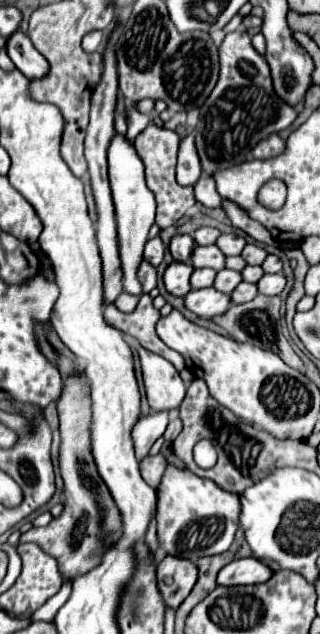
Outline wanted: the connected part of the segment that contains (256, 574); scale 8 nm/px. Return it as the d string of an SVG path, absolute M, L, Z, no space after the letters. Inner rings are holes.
M256 557L236 559L228 565L224 565L218 573L218 585L222 587L234 587L234 585L258 585L272 577L272 571L258 561Z

